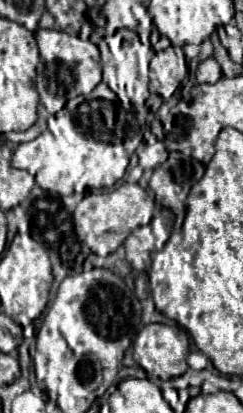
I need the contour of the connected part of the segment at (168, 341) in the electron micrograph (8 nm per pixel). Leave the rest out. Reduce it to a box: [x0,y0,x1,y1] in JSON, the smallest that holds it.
[133,324,189,378]

